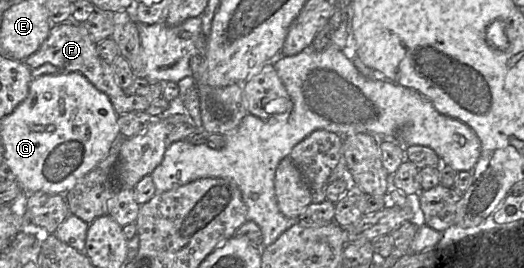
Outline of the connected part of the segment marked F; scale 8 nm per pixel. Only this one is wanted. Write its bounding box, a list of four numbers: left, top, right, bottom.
[23,21,164,115]

